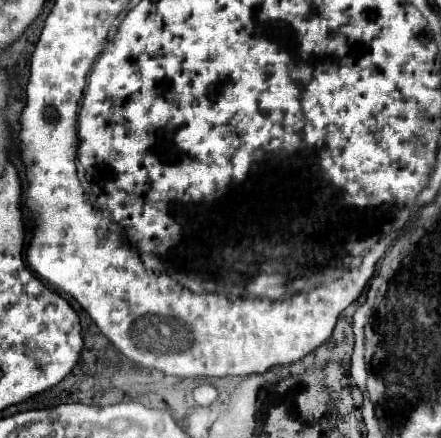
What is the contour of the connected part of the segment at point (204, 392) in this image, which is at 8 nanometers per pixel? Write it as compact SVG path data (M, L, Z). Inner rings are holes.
M198 385L196 389L194 389L194 401L198 403L198 405L202 405L202 407L208 407L214 399L218 398L218 391L214 389L212 385Z

